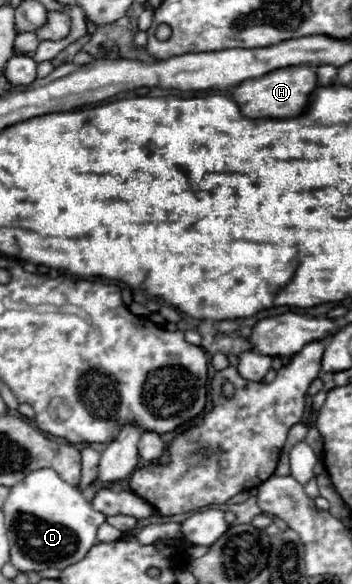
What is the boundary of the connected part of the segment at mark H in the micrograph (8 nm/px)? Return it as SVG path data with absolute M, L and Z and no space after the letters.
M288 66L272 70L260 78L244 80L232 92L232 100L238 104L240 112L250 118L262 116L294 116L294 112L302 112L306 108L308 94L316 88L316 74L310 66Z

